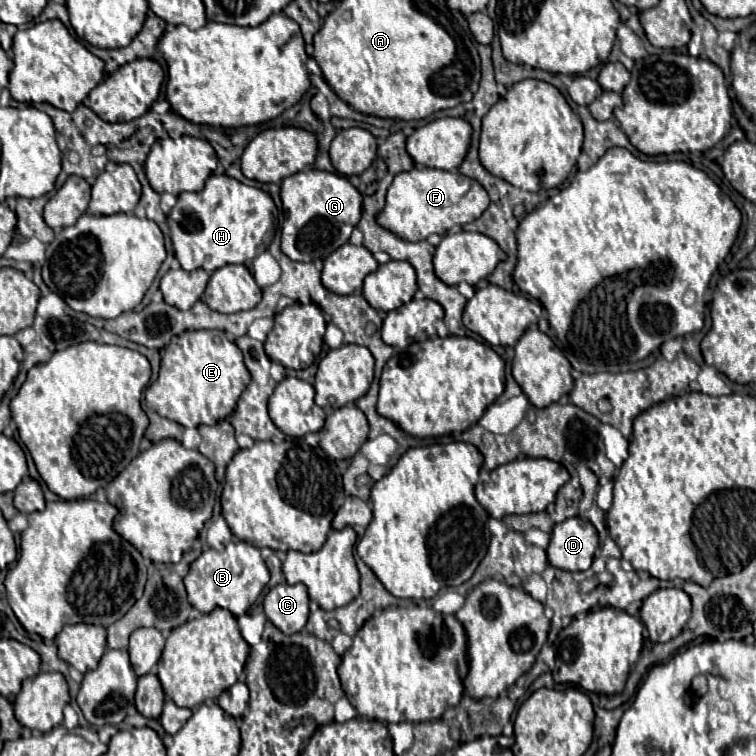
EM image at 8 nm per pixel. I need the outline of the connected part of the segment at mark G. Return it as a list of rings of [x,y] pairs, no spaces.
[[[306,169],[282,181],[282,207],[286,213],[282,225],[282,253],[292,261],[314,261],[328,257],[336,247],[348,243],[352,229],[360,221],[362,195],[352,183],[338,173]]]

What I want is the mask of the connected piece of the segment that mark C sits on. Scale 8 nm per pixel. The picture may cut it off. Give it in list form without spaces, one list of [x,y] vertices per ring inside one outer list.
[[[282,583],[264,597],[264,613],[284,635],[294,635],[308,621],[308,603],[308,591],[302,583]]]

